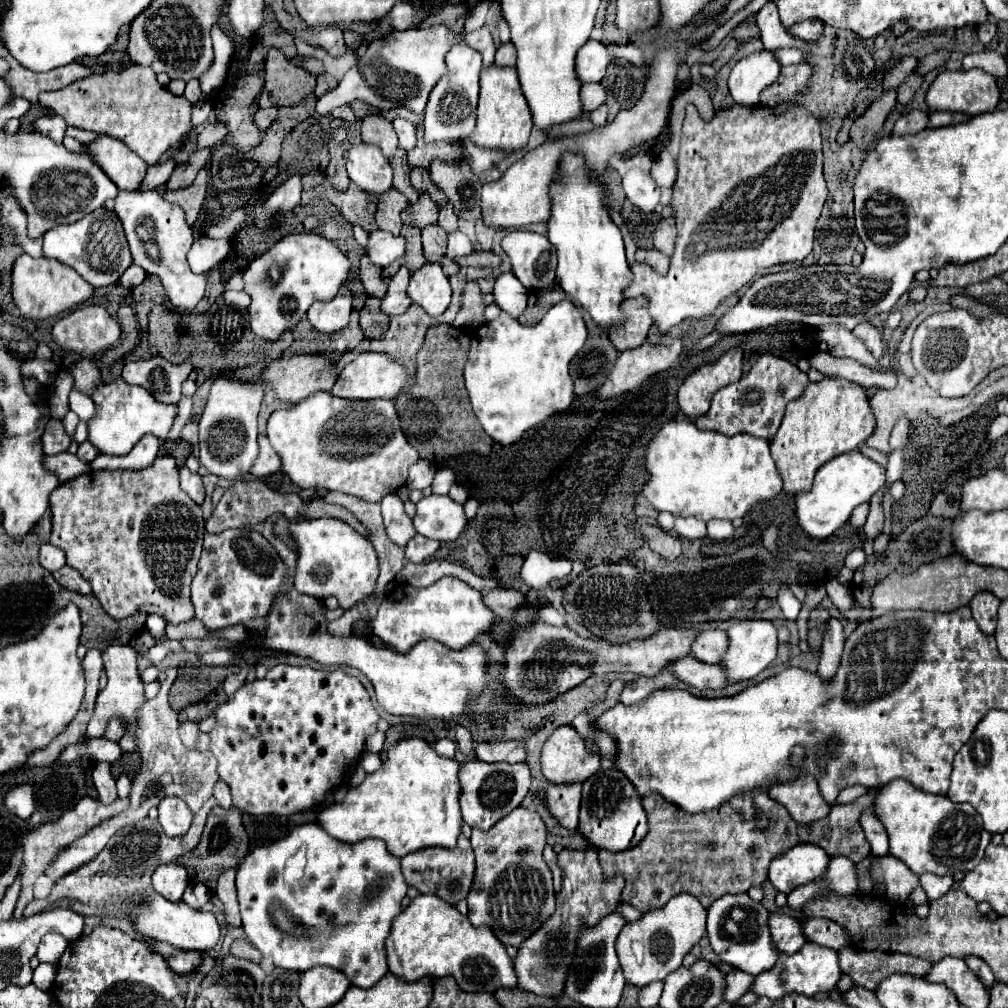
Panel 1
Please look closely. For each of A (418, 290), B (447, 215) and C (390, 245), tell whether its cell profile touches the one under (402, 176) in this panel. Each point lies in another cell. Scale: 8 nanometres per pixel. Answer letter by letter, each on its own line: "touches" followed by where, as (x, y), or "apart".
A: apart
B: apart
C: apart

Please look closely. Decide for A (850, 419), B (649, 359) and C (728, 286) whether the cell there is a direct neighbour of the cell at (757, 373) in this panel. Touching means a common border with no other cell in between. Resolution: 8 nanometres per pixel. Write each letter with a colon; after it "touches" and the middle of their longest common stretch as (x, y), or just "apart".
A: touches (784, 411)
B: apart
C: apart

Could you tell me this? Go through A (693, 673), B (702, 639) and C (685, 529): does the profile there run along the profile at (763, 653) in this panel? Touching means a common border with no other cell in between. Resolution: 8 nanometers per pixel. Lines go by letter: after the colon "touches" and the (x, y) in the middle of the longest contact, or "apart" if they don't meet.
A: touches (723, 673)
B: touches (724, 647)
C: apart

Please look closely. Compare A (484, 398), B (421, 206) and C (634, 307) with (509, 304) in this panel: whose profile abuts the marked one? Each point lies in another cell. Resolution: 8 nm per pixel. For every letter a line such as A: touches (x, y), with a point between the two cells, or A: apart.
A: touches (509, 314)
B: apart
C: apart

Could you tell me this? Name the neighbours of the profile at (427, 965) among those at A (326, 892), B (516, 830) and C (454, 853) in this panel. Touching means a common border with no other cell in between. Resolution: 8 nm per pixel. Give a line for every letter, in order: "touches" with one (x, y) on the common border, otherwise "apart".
A: touches (386, 941)
B: touches (489, 929)
C: touches (438, 897)

